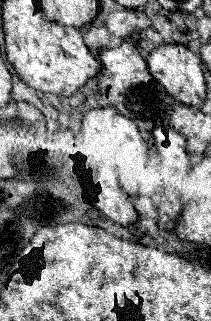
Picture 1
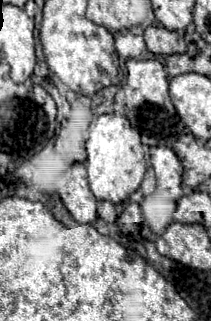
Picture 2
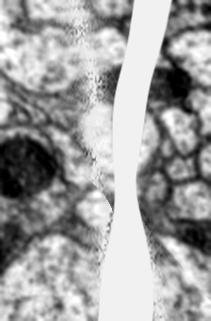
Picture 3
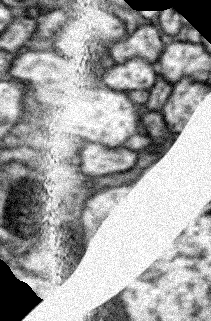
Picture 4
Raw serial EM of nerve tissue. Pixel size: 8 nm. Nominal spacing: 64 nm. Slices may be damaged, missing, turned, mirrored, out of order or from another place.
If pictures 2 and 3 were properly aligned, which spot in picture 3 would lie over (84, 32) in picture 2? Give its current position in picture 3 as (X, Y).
(28, 35)

